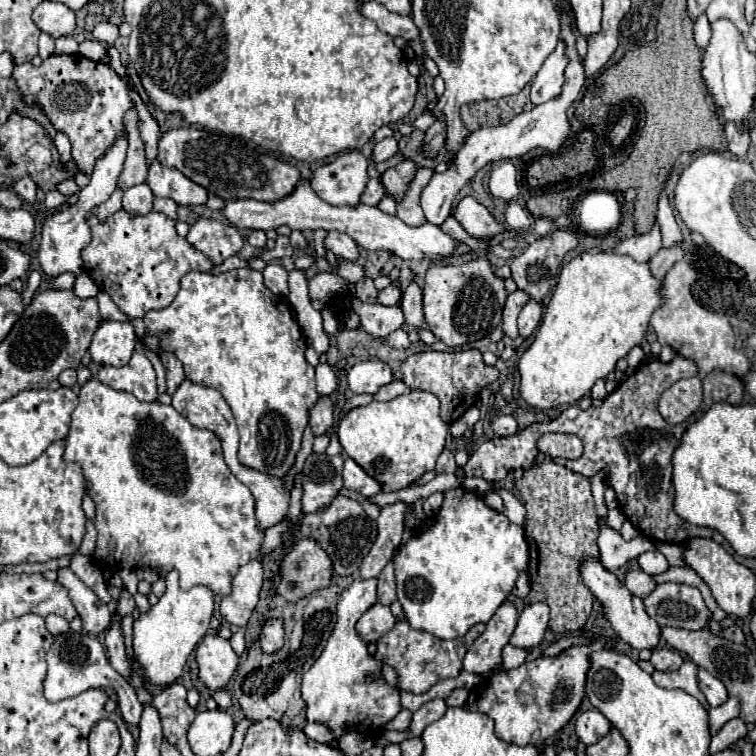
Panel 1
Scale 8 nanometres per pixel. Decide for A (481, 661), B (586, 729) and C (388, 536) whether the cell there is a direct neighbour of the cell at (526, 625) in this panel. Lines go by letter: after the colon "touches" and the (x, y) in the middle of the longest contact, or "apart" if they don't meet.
A: touches (513, 630)
B: apart
C: apart

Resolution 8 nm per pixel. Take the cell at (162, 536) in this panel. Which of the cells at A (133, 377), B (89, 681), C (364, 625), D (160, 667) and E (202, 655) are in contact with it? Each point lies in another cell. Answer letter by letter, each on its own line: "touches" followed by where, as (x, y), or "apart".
A: touches (123, 390)
B: apart
C: apart
D: touches (193, 586)
E: apart

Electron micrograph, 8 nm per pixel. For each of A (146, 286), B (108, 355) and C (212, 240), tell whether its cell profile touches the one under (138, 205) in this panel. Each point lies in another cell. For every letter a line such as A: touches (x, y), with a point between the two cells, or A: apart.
A: touches (136, 213)
B: apart
C: apart

